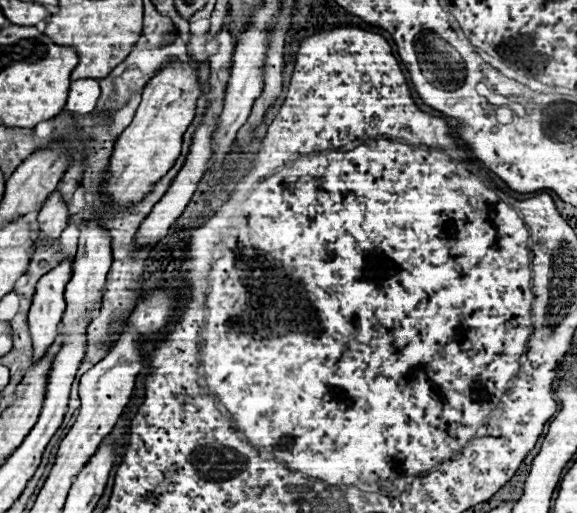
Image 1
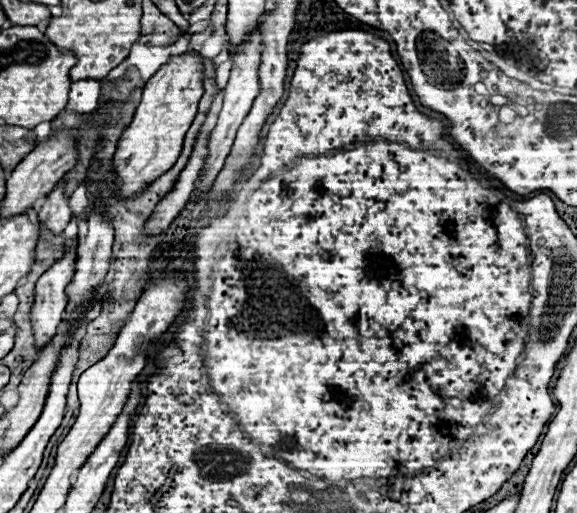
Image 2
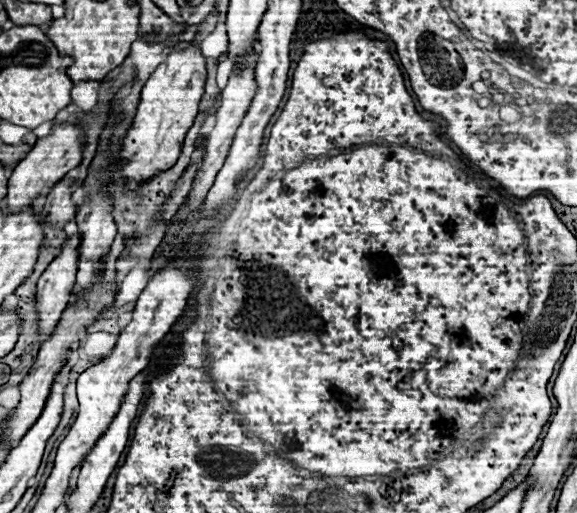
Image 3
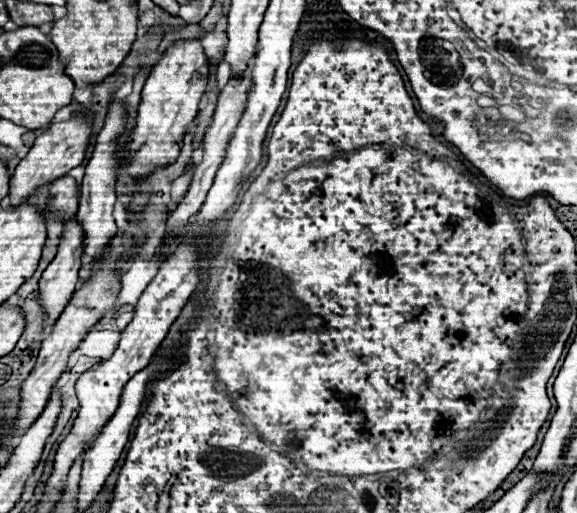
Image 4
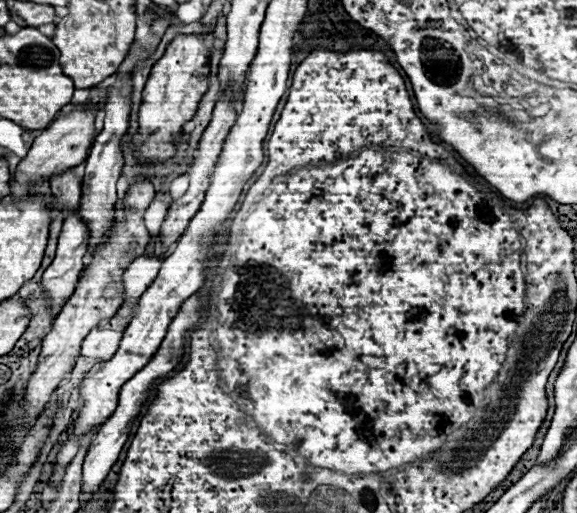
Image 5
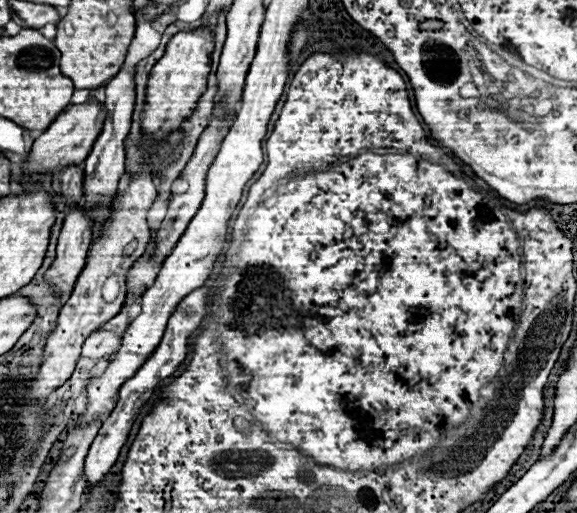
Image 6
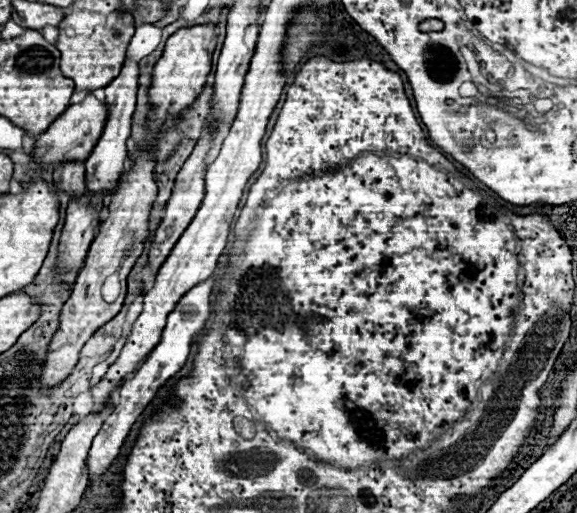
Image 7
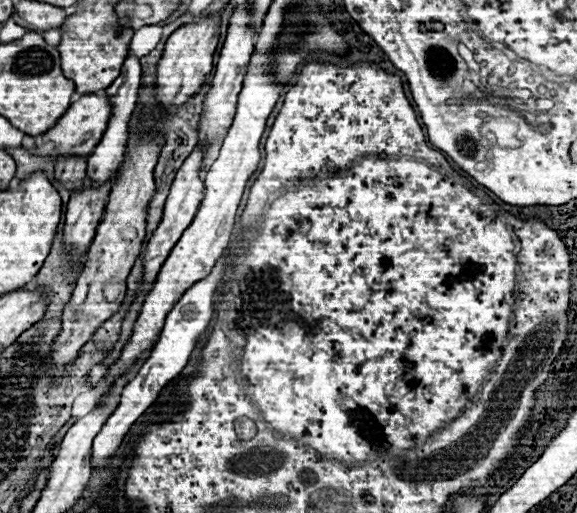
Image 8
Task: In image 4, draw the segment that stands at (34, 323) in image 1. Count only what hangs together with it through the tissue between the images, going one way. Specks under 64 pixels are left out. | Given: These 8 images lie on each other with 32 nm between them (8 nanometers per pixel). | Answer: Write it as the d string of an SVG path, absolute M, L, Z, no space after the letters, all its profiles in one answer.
M70 218L64 222L64 232L62 232L62 238L58 244L58 254L40 278L40 294L42 294L42 306L46 310L46 324L48 326L52 326L56 322L56 318L60 316L60 312L64 310L68 300L72 298L72 292L76 290L78 270L82 268L82 256L84 256L84 238L86 238L86 234L76 218Z

